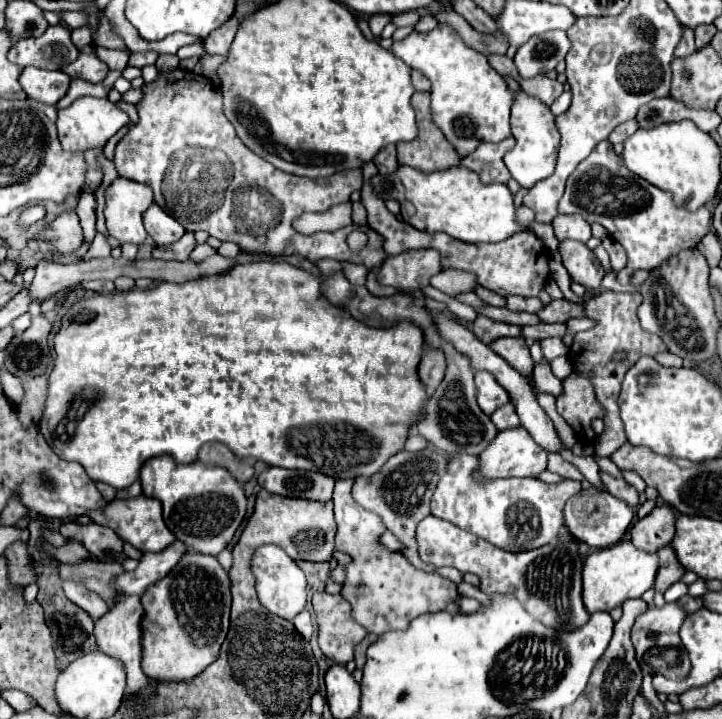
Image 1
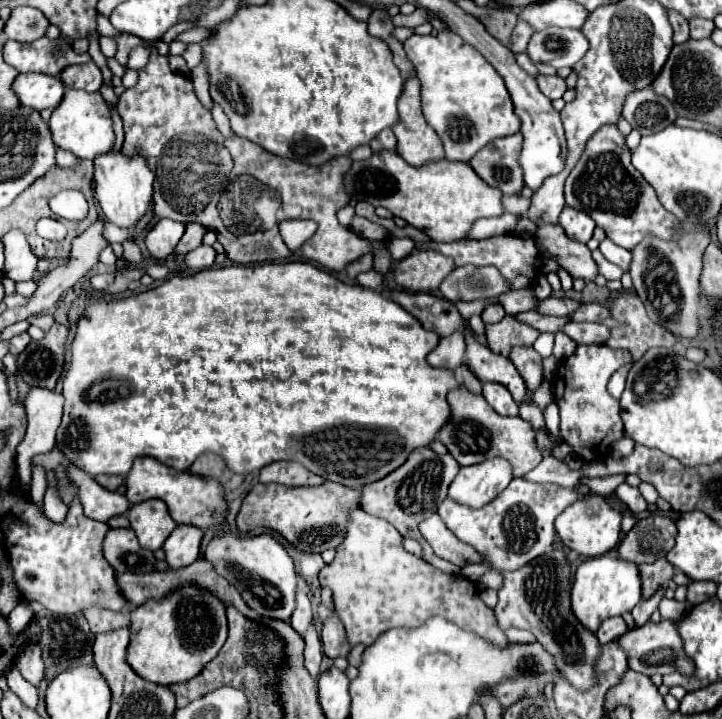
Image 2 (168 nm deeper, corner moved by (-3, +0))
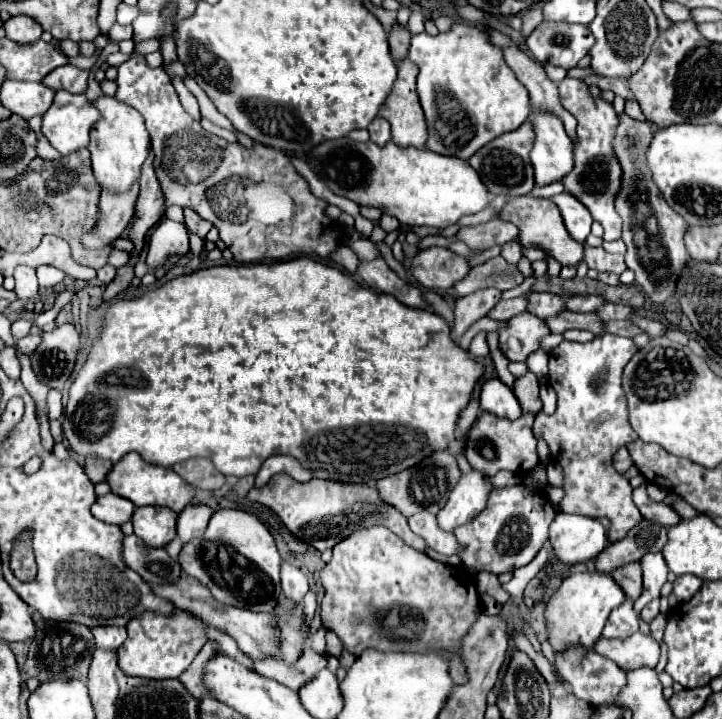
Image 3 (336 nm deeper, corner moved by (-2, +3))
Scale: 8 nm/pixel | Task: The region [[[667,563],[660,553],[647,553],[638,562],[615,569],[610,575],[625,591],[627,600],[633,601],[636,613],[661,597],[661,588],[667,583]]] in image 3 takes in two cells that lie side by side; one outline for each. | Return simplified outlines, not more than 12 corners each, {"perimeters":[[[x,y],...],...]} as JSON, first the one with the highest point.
{"perimeters":[[[662,552],[647,553],[638,562],[642,595],[634,601],[639,615],[649,602],[661,597],[667,583]],[[639,562],[611,572],[627,600],[642,595],[643,579]]]}

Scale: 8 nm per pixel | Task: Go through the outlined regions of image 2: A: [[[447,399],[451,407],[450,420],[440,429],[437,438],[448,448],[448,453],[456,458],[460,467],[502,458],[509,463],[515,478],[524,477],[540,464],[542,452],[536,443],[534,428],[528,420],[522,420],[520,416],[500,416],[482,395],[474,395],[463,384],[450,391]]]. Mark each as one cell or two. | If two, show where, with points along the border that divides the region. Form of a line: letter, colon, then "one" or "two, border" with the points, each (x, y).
A: one

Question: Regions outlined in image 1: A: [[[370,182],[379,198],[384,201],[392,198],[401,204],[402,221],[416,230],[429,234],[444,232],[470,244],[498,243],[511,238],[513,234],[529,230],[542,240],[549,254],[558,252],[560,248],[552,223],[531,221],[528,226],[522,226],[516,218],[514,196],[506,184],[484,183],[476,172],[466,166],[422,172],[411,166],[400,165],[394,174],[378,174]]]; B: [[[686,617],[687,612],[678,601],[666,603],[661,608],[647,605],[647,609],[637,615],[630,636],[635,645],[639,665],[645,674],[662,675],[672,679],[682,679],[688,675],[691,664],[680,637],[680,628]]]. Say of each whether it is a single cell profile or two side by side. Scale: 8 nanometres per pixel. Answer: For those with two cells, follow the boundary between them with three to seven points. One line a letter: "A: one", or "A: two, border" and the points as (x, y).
A: one
B: one

